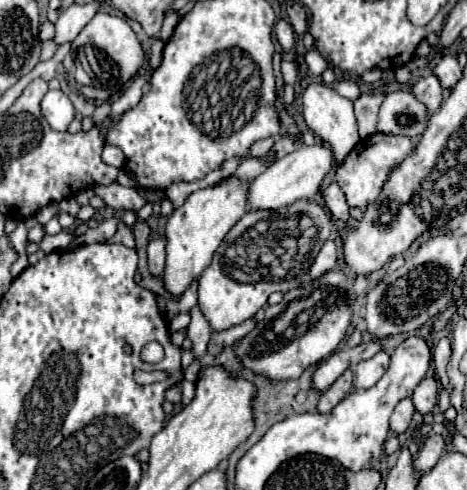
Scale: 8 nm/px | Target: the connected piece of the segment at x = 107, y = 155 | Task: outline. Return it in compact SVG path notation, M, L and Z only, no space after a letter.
M105 146L101 158L105 164L111 164L115 168L123 168L123 164L125 164L125 156L117 146Z

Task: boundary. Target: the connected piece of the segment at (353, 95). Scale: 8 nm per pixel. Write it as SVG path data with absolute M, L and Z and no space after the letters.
M340 80L336 81L333 85L341 96L345 96L345 98L349 98L349 100L357 100L359 87L355 82L351 82L351 80Z

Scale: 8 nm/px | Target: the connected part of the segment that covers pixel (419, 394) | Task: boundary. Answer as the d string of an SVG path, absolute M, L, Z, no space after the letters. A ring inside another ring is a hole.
M435 378L421 380L411 396L415 410L421 414L431 414L437 406L437 392L439 392L439 384Z

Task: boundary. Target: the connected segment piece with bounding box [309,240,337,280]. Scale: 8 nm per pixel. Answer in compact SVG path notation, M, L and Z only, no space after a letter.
M327 240L327 242L323 244L323 248L319 250L319 256L315 258L313 266L309 269L309 276L311 276L311 280L315 280L315 278L323 276L325 272L333 270L333 268L335 268L335 262L337 262L335 244L333 244L333 240Z

